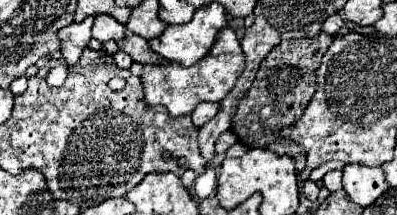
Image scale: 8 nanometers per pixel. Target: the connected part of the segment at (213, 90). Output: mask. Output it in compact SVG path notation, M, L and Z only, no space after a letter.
M223 28L217 34L217 40L207 52L207 56L189 68L177 62L145 64L141 78L145 90L145 102L151 106L153 104L167 106L171 116L185 116L191 114L199 102L221 102L231 92L243 70L245 70L245 56L241 44L231 28Z

